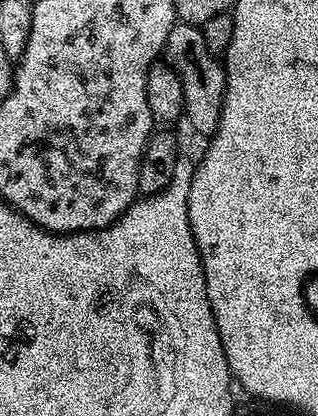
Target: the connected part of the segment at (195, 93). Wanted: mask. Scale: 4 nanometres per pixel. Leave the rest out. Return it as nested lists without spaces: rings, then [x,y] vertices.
[[[181,22],[175,23],[168,34],[164,56],[170,67],[176,70],[182,83],[185,123],[190,123],[203,138],[213,136],[220,122],[222,99],[226,93],[226,69],[223,61],[214,56],[212,50],[208,50],[201,27]]]

